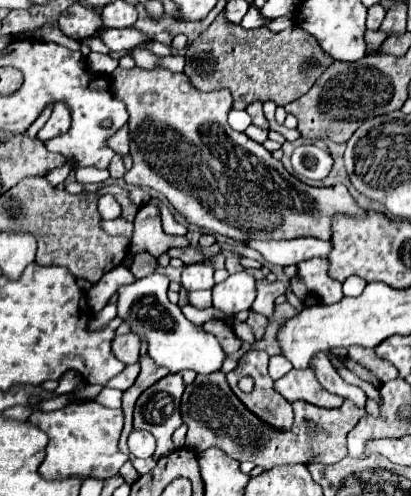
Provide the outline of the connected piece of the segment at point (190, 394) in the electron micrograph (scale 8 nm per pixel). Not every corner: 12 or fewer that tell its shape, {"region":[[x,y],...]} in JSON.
{"region":[[222,371],[182,395],[186,447],[262,469],[338,463],[366,415],[352,401],[294,401],[292,429],[264,423]]}

